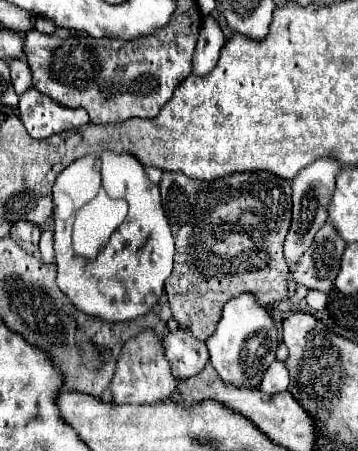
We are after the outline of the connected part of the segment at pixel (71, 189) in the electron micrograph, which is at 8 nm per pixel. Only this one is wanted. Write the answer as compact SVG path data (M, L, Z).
M127 152L113 154L101 176L101 184L105 178L109 196L125 198L129 202L129 218L125 218L125 222L117 228L117 234L109 238L109 246L101 250L101 258L97 258L97 262L73 258L73 242L69 242L69 234L73 230L73 214L77 212L77 206L83 206L89 200L89 168L95 162L103 162L103 156L105 154L91 154L79 158L55 180L53 220L55 256L59 268L57 284L81 312L99 316L107 322L119 322L147 314L161 298L163 284L173 268L173 236L161 204L159 188L147 178L143 164Z

